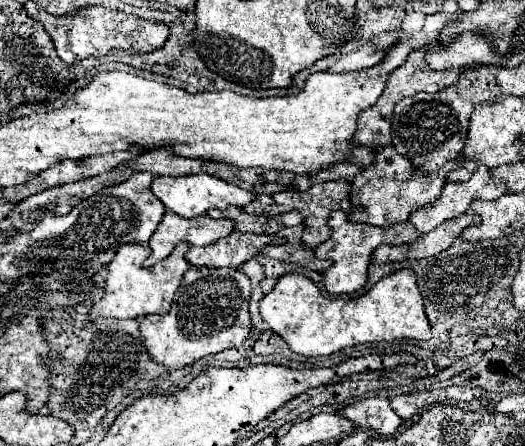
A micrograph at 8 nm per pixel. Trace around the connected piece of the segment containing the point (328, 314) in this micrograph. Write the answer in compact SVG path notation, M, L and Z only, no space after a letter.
M408 268L398 270L390 276L384 276L372 286L370 292L358 298L326 298L320 288L302 274L284 274L274 290L260 300L262 320L286 340L288 348L300 356L330 356L348 346L366 344L366 342L392 342L392 340L430 340L430 324L424 314L424 304L420 290L416 288L416 274Z

